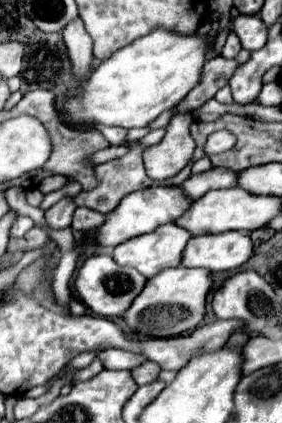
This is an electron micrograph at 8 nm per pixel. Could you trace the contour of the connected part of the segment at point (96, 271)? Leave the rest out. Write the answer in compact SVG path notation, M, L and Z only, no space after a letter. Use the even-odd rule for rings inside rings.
M95 254L95 256L89 256L77 270L73 288L75 288L77 298L89 310L93 310L93 314L111 318L111 316L121 316L131 306L133 298L143 290L145 282L147 282L145 276L141 276L137 270L119 266L117 262L113 262L109 254Z

